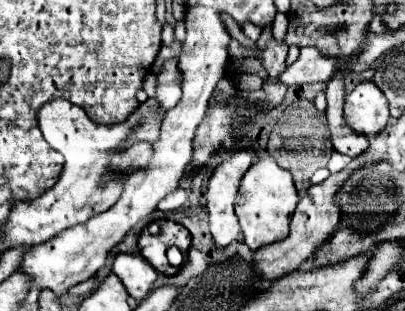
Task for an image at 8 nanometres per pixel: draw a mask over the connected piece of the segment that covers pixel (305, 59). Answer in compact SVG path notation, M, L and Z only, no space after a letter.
M303 48L299 58L285 68L285 72L277 78L277 82L285 86L325 82L335 72L335 64L337 60L321 56L317 48Z

